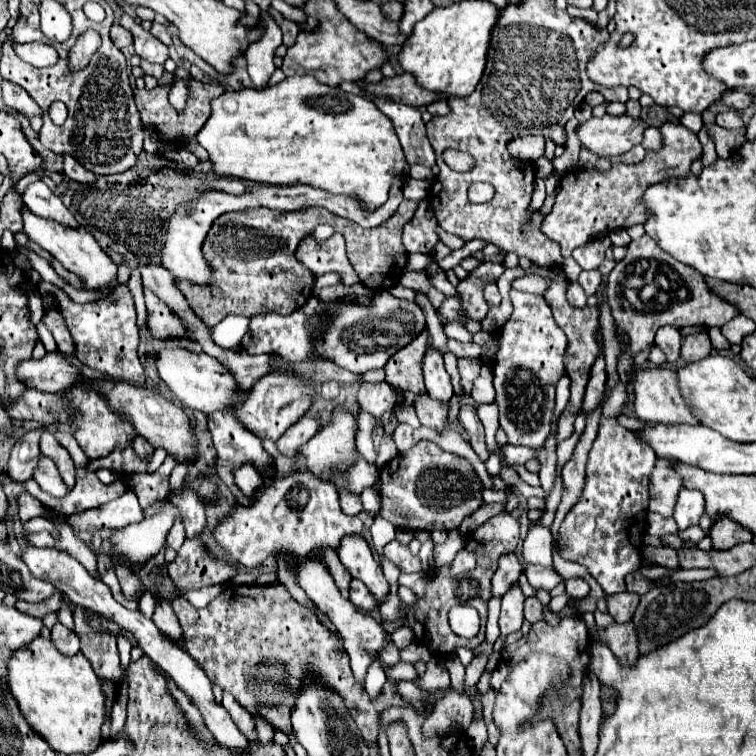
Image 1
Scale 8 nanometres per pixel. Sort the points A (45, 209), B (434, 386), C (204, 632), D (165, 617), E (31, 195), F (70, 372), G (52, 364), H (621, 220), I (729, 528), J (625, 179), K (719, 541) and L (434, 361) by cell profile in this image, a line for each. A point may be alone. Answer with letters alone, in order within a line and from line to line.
A E
B L
C
D
F G
H J
I K

